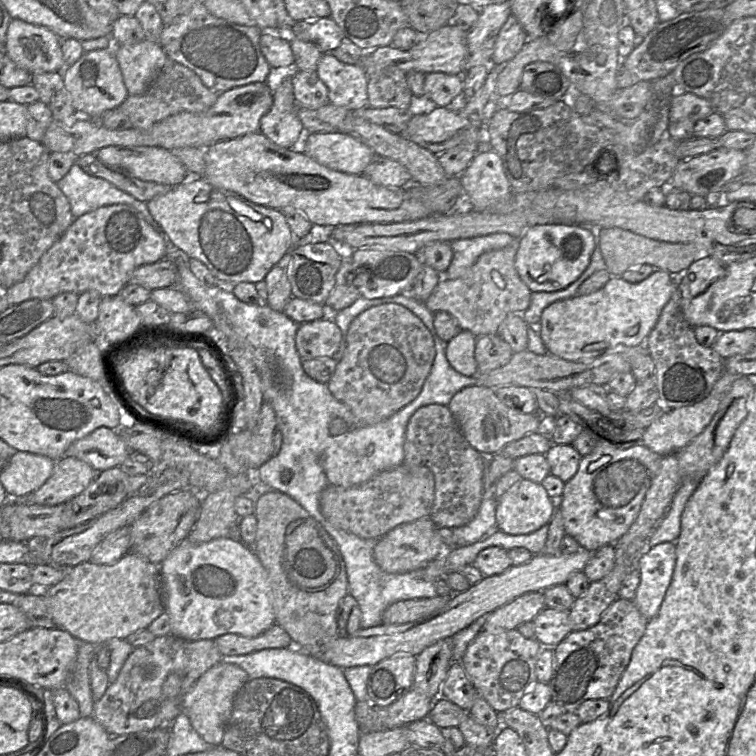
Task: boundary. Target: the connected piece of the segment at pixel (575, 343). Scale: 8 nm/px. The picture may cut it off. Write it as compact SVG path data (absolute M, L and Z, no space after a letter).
M655 270L647 279L638 283L629 283L622 277L611 276L601 289L591 294L575 295L546 307L541 314L538 333L548 353L570 361L594 360L620 348L640 347L645 344L662 309L670 300L675 290L675 282L676 277L662 270Z

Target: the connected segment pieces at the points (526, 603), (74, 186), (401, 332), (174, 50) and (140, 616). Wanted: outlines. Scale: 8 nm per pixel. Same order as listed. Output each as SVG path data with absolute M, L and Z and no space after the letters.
M543 592L523 594L486 616L482 630L500 633L517 629L522 623L533 621L544 608Z
M75 163L69 172L56 182L56 186L68 199L73 219L101 207L125 204L137 210L151 226L160 229L146 202L137 200L104 179L88 175Z
M396 303L372 306L351 322L343 357L327 386L337 400L350 408L359 423L374 425L419 395L434 358L432 335L419 317Z
M202 1L163 26L159 45L169 59L192 70L216 94L251 83L265 83L270 65L260 49L262 29L228 22L210 14Z
M133 552L127 553L112 564L94 564L85 561L75 567L67 568L62 581L42 589L48 613L55 627L66 630L79 642L101 645L112 638L125 640L132 633L147 629L165 611L160 565Z

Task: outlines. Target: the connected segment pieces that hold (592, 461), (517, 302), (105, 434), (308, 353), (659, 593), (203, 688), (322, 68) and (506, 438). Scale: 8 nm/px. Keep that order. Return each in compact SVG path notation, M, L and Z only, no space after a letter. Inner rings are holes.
M596 436L596 437L598 440L596 442L596 445L593 451L590 454L585 455L581 458L576 474L567 482L565 482L563 493L559 498L559 500L556 501L557 507L560 510L563 517L564 529L565 529L566 535L572 536L574 539L578 541L578 543L582 548L591 552L595 552L599 548L607 544L615 543L623 534L625 534L628 531L630 526L633 524L633 522L637 518L642 502L651 485L653 478L656 476L656 474L659 471L660 459L661 459L659 455L652 452L641 443L626 443L626 444L623 444L621 447L618 447L615 444L600 438L599 436Z
M518 239L500 250L482 254L460 278L442 276L440 282L424 302L433 313L446 311L454 317L461 330L469 330L476 337L497 334L500 323L509 313L523 313L530 305L532 292L521 280L515 268Z
M100 427L74 441L65 455L78 458L95 471L101 472L119 467L131 452L124 440L112 429Z
M333 313L328 317L300 324L296 335L296 349L303 359L333 357L342 340L342 333L333 321Z
M663 542L646 548L637 559L640 583L632 600L642 614L651 620L658 613L670 585L676 562L674 542Z
M218 662L208 669L182 700L182 710L187 714L196 732L212 746L221 746L225 725L232 713L234 698L249 680L247 672L236 664Z
M323 53L316 71L328 89L329 103L347 110L368 105L367 74L359 64L344 64L331 53Z
M469 385L458 391L447 405L456 419L465 439L485 457L498 453L505 445L537 431L542 413L523 413L504 404L494 389Z

